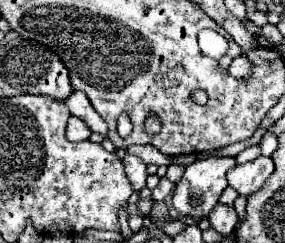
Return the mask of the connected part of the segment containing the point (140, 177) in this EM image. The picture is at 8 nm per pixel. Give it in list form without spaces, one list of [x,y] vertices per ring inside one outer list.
[[[126,154],[126,156],[122,158],[122,164],[124,164],[126,176],[130,178],[134,190],[140,192],[140,190],[146,186],[146,176],[148,176],[148,174],[146,174],[146,164],[144,164],[138,156],[134,156],[134,154]]]

